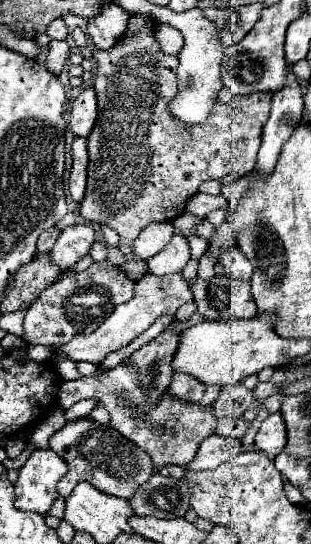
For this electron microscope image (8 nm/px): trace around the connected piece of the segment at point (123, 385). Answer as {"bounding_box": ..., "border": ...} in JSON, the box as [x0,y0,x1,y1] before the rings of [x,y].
{"bounding_box":[58,363,216,471],"border":[[[122,363],[114,369],[96,371],[94,375],[82,377],[78,381],[62,381],[60,385],[62,387],[58,393],[58,403],[62,409],[70,409],[78,399],[100,401],[112,417],[112,427],[152,457],[154,471],[170,463],[188,465],[194,459],[200,441],[216,431],[216,417],[212,413],[212,407],[190,405],[176,397],[170,397],[168,393],[160,399],[158,405],[150,405],[140,387],[136,371]]]}

